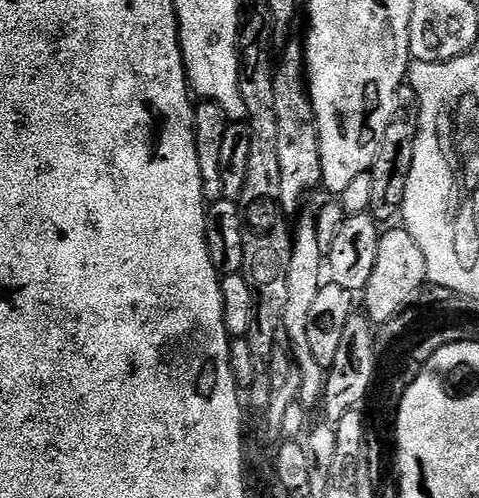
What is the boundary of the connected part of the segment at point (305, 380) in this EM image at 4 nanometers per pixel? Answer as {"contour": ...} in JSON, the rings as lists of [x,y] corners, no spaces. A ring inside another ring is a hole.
{"contour":[[[304,215],[300,219],[300,228],[295,228],[292,241],[292,256],[286,273],[286,305],[284,306],[284,322],[282,335],[290,348],[291,358],[294,360],[295,370],[301,379],[298,402],[305,409],[313,409],[322,401],[325,391],[326,371],[314,361],[314,353],[310,350],[310,340],[306,337],[306,324],[310,318],[310,305],[314,297],[318,297],[318,289],[322,286],[322,252],[318,245],[316,219],[311,215]],[[321,275],[321,279],[320,279]]]}

